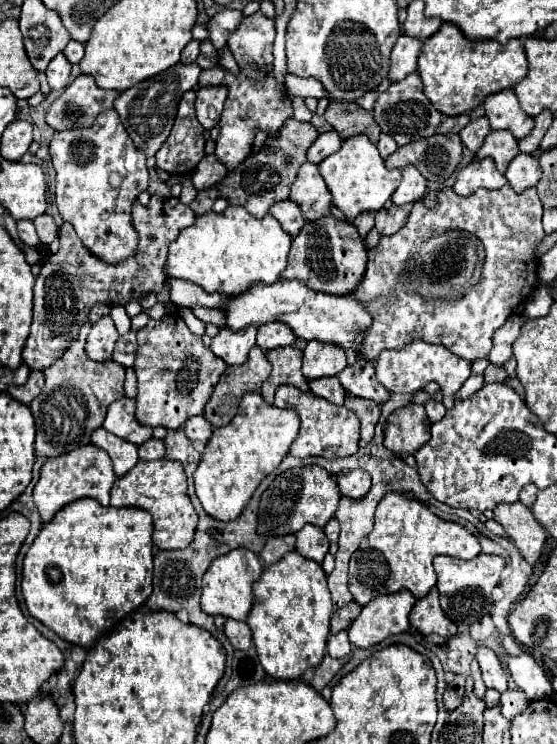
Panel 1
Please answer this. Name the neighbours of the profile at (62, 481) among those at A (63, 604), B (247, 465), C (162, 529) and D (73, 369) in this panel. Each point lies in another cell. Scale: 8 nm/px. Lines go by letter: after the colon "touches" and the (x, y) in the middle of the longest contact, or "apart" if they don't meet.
A: touches (75, 500)
B: apart
C: touches (110, 490)
D: touches (68, 451)

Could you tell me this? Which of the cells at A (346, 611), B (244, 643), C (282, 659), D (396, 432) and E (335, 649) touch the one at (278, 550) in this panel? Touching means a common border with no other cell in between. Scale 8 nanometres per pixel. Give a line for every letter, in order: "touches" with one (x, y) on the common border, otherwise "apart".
A: apart
B: apart
C: touches (280, 559)
D: apart
E: apart

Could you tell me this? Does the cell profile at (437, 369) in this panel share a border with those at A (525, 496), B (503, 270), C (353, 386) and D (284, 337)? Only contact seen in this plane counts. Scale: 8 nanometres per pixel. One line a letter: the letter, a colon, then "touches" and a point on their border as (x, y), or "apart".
A: apart
B: touches (429, 343)
C: touches (378, 381)
D: apart

